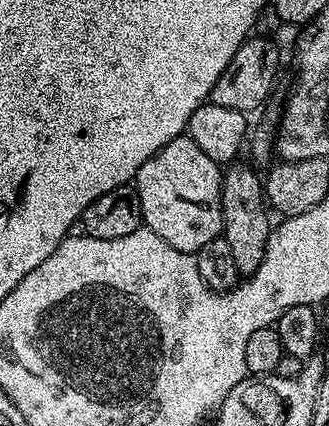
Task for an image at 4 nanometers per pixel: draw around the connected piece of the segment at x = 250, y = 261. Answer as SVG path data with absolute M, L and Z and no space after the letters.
M234 161L224 168L221 176L221 208L225 222L223 237L227 245L231 245L238 276L248 277L263 263L271 222L269 223L270 212L267 210L267 200L263 194L262 176L257 176L256 166L248 167L241 162Z

